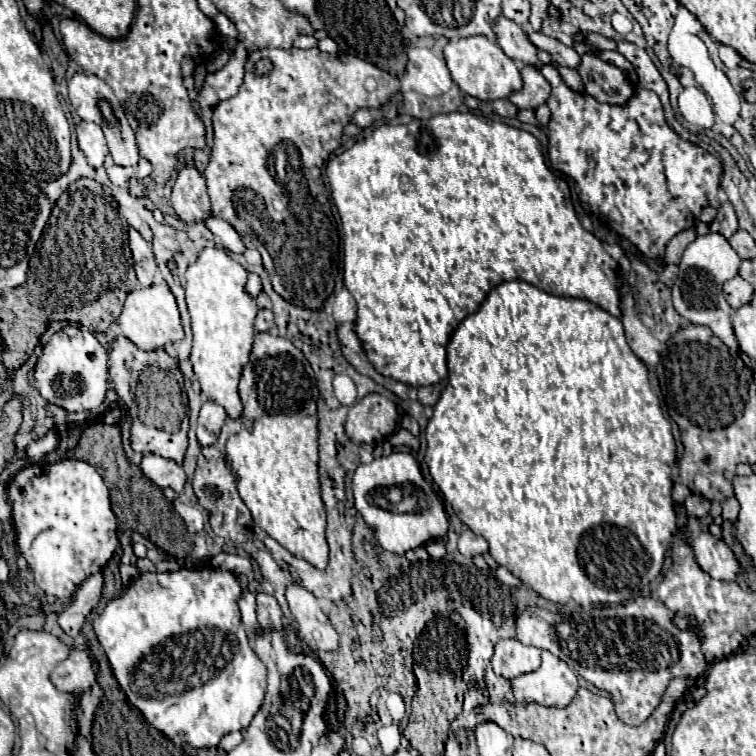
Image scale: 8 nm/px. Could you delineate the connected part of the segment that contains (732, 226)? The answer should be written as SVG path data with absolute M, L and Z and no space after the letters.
M726 201L720 205L718 209L718 215L714 217L714 221L710 223L710 231L714 233L720 233L724 235L726 239L732 237L732 233L738 231L738 219L736 219L736 213L734 213L734 207Z

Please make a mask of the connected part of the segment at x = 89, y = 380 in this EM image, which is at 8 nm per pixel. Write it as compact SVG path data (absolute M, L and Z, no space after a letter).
M66 325L58 331L52 341L44 347L36 369L34 369L34 385L42 393L42 397L66 411L92 411L98 409L106 395L106 379L108 379L108 353L98 343L98 339L76 325Z

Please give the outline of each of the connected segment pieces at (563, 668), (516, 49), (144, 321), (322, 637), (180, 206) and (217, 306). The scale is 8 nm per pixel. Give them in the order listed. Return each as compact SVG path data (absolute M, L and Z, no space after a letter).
M542 651L542 665L526 675L512 679L516 703L540 703L546 707L568 707L578 691L576 673L558 657Z
M498 17L494 31L498 35L498 45L500 49L510 57L510 59L520 59L526 65L536 65L542 67L544 63L552 63L552 57L542 53L536 45L530 43L528 33L514 21L506 17Z
M158 281L148 289L136 289L136 291L128 293L122 313L118 317L118 325L122 329L122 335L128 341L136 343L136 347L140 347L142 351L162 349L162 347L166 347L166 343L176 343L184 337L176 299L164 281Z
M292 583L286 587L286 601L298 621L298 635L306 645L320 651L338 649L338 633L310 591L304 591L298 583Z
M188 165L178 173L170 199L172 199L174 211L186 223L200 223L210 215L206 181L194 169L194 165Z
M206 247L196 263L186 269L186 305L194 333L190 355L194 375L198 377L202 393L222 405L226 413L236 419L242 413L238 381L242 367L248 363L254 339L254 317L258 311L256 299L246 291L246 269L226 251Z

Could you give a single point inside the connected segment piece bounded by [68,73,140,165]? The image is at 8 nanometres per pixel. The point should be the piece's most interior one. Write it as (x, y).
(93, 100)

